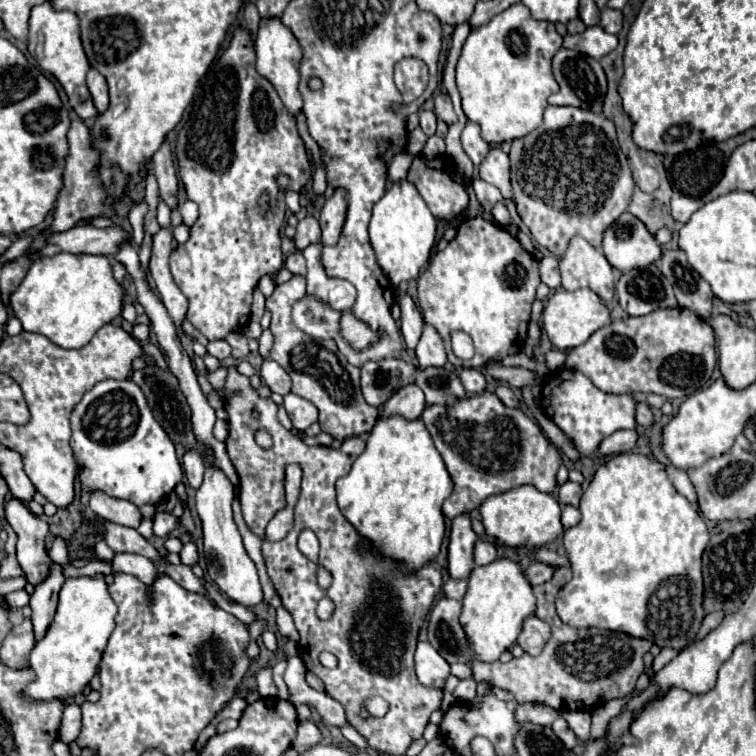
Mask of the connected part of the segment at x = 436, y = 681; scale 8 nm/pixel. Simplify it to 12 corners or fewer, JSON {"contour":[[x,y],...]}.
{"contour":[[418,642],[420,684],[444,688],[450,664],[428,642]]}

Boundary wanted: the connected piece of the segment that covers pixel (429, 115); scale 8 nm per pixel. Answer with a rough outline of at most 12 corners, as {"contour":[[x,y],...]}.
{"contour":[[420,110],[420,128],[426,136],[436,132],[436,114]]}

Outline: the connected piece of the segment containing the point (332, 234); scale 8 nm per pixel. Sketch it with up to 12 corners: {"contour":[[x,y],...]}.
{"contour":[[344,192],[320,212],[322,244],[332,246],[344,226]]}

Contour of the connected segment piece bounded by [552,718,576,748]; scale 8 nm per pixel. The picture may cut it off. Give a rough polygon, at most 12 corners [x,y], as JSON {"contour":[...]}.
{"contour":[[564,718],[552,724],[554,734],[568,746],[576,746],[576,734]]}

